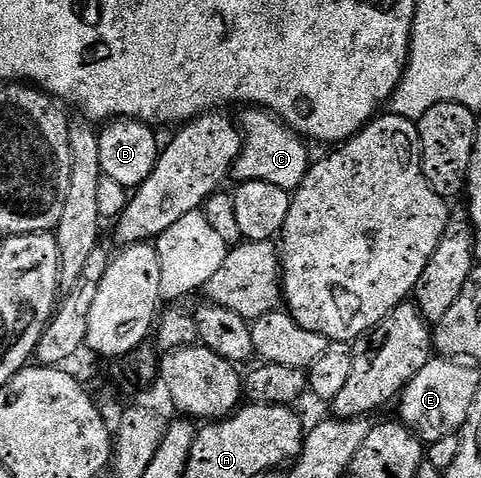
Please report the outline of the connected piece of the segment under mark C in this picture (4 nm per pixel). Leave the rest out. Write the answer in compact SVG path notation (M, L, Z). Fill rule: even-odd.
M253 110L243 120L243 147L233 164L232 179L237 182L271 182L279 190L294 193L301 187L303 178L311 167L310 145L298 132L285 127L271 112ZM309 147L309 148L308 148Z

